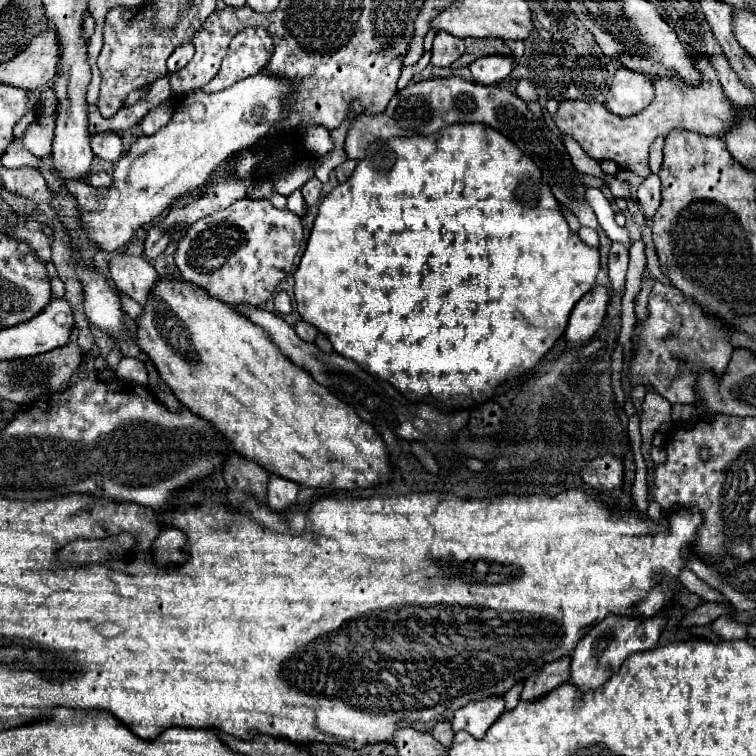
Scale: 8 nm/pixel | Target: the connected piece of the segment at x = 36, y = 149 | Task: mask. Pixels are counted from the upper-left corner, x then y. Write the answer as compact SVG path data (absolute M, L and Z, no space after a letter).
M36 118L26 132L16 138L30 154L45 159L52 154L52 141L54 136L54 118Z

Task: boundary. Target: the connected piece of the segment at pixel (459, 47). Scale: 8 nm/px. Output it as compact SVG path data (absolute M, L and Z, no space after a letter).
M438 32L432 46L432 60L434 66L450 66L456 58L464 54L464 40L454 38L448 32Z

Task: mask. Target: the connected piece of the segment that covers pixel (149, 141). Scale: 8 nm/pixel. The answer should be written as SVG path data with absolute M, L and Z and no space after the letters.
M264 70L222 92L206 94L196 90L178 102L166 128L152 136L136 138L128 154L116 162L112 186L94 188L82 180L64 182L66 190L78 198L78 210L90 240L108 252L126 246L140 226L160 216L176 198L204 184L220 160L266 136L270 126L280 122L282 100L288 90L288 84L268 76Z

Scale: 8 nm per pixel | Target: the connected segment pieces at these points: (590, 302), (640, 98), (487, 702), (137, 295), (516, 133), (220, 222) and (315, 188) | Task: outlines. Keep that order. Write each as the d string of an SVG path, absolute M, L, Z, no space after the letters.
M594 286L588 294L584 294L582 300L578 300L576 308L572 310L564 334L566 342L572 346L586 344L600 328L606 316L606 304L608 304L608 290L604 286Z
M620 68L606 96L606 108L616 116L632 116L654 100L652 80L644 74Z
M490 696L484 700L470 702L454 712L452 730L454 732L468 730L472 736L482 738L502 712L504 712L504 696Z
M118 254L110 260L110 278L120 292L144 306L160 276L146 258Z
M458 76L450 78L432 78L416 84L408 84L404 90L398 90L396 96L390 100L386 112L370 116L360 114L350 122L348 136L346 136L346 156L350 160L358 160L358 150L366 150L366 146L380 138L394 138L394 136L430 136L436 134L440 128L456 124L456 122L478 122L486 124L504 136L508 136L512 142L518 144L518 148L530 156L536 166L542 170L544 178L548 180L554 196L558 202L568 206L580 220L582 226L598 230L596 214L590 206L584 202L584 184L578 180L570 156L560 142L560 138L542 122L538 116L534 116L526 102L518 98L510 90L502 90L496 86L482 86L476 82L468 82Z
M244 198L244 200L236 200L236 204L228 206L226 210L218 210L194 222L184 232L174 262L186 282L204 288L210 296L226 304L248 302L252 306L258 306L274 294L274 288L290 272L292 260L300 248L300 240L302 240L302 222L294 212L290 212L288 208L276 208L272 206L270 200L264 198L262 200Z
M312 176L312 178L302 186L302 194L304 194L304 200L306 200L308 206L312 206L312 204L320 198L320 192L322 192L322 182L320 182L316 176Z

